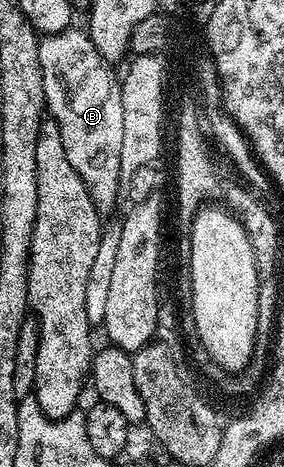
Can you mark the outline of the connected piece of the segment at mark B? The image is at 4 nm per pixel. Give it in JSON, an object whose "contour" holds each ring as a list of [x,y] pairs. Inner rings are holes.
{"contour":[[[69,28],[49,33],[39,41],[38,49],[47,115],[59,130],[65,158],[85,183],[94,207],[105,214],[115,206],[122,188],[120,149],[121,139],[124,138],[124,120],[121,83],[117,75],[114,76],[111,63],[92,46],[89,35],[83,29]]]}

